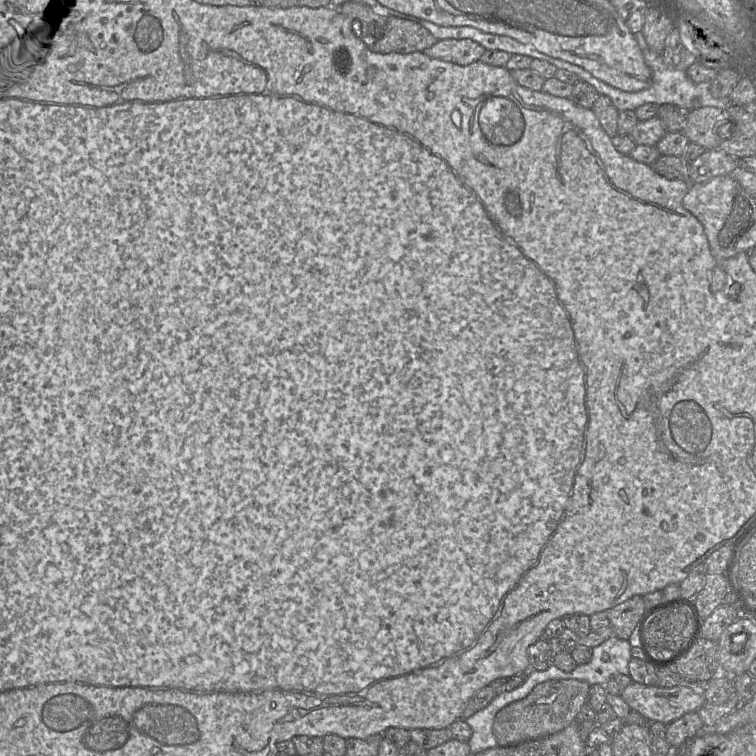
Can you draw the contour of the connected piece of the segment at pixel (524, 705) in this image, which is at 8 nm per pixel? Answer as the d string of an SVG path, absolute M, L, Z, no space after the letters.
M552 679L538 684L528 696L503 707L496 714L492 732L498 747L517 744L553 735L571 723L587 702L590 685L577 679Z

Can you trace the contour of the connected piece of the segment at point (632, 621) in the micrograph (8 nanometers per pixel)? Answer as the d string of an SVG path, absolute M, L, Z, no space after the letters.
M636 595L608 610L614 635L628 640L638 626L645 608L643 596Z

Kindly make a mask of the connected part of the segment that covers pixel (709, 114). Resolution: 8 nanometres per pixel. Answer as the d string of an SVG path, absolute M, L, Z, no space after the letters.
M702 107L689 111L682 132L690 142L706 150L718 149L722 140L717 135L720 125L730 122L727 112L715 107Z

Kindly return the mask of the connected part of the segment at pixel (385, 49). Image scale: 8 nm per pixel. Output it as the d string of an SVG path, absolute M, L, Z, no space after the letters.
M355 1L343 2L338 8L341 13L358 21L360 24L360 39L373 52L388 54L391 52L408 54L412 52L424 52L433 46L438 40L421 24L411 20L401 19L394 16L377 15L370 6Z

